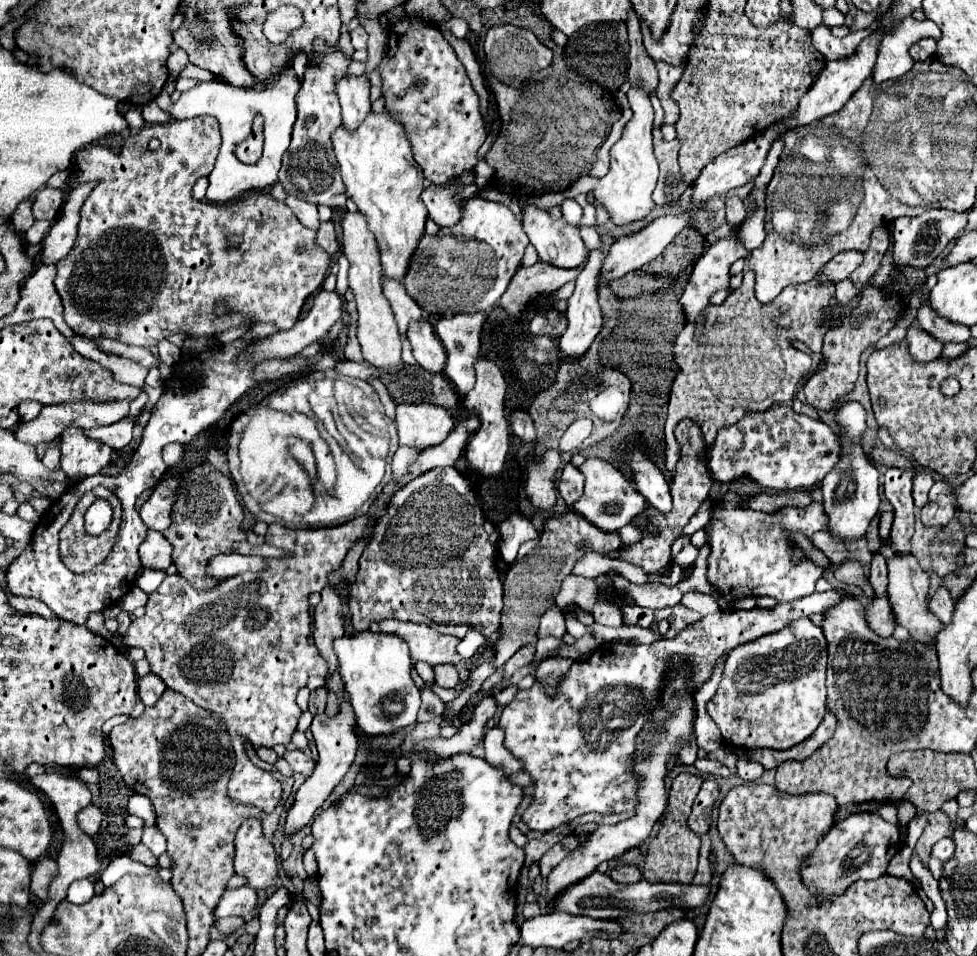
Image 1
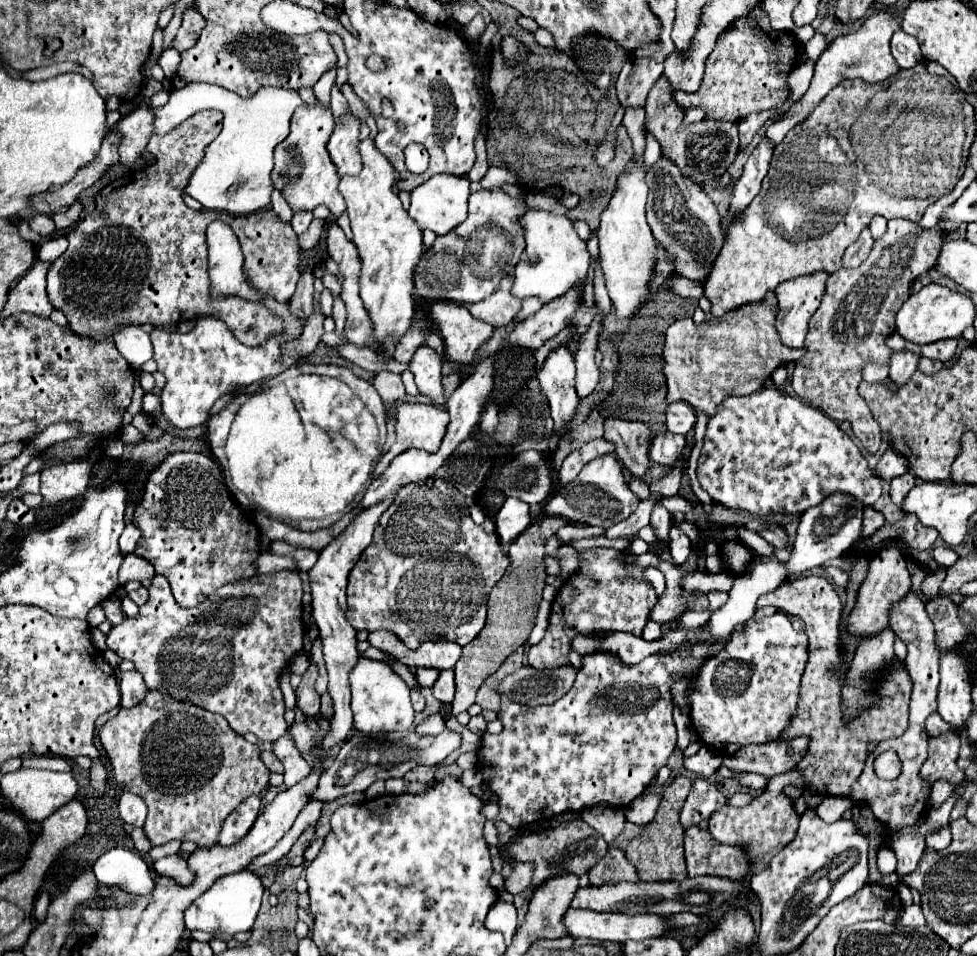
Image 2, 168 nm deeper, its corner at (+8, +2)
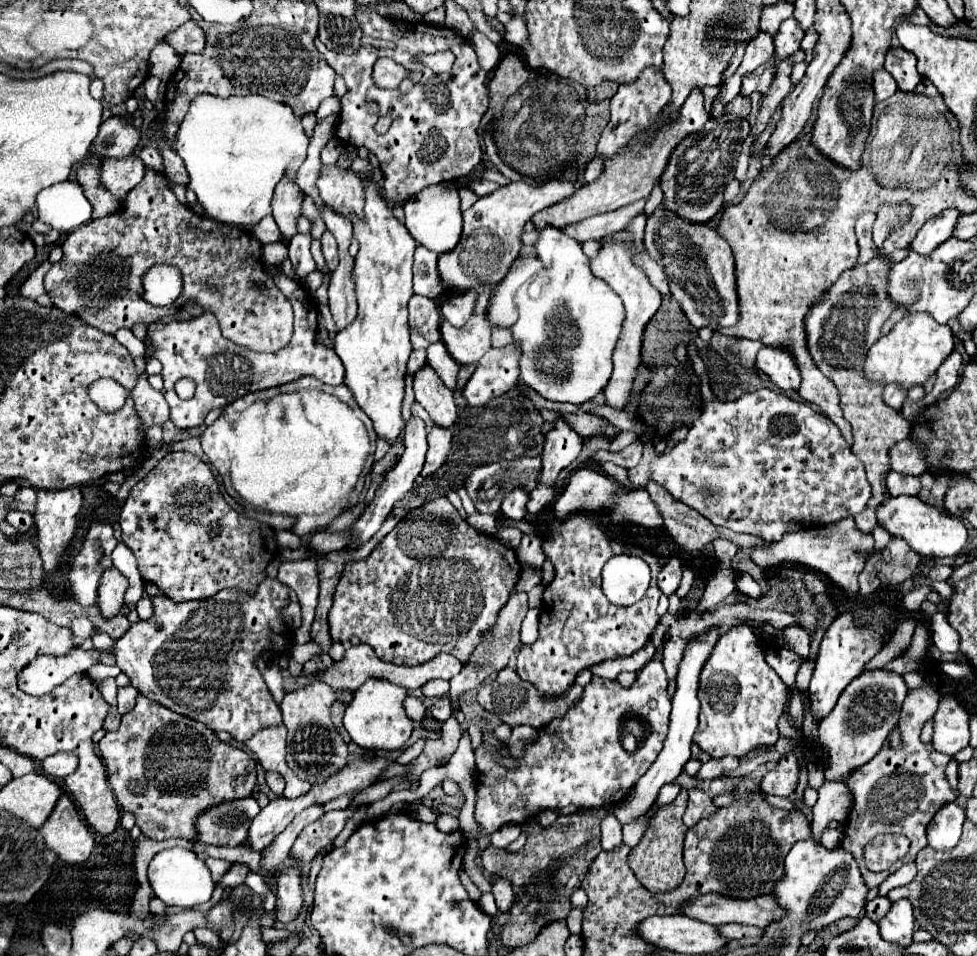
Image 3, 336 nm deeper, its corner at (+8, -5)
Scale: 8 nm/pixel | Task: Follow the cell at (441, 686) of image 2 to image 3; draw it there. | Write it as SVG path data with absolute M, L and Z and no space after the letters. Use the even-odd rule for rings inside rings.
M439 699L431 709L429 709L429 713L433 715L433 719L437 719L437 721L447 721L449 717L451 717L451 713L453 713L453 709L451 709L451 701L449 699Z

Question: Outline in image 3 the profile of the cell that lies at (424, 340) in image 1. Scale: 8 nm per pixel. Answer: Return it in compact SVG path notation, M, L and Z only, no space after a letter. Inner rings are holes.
M429 365L415 373L413 389L415 401L429 413L437 427L451 427L455 423L457 407L453 403L453 395Z

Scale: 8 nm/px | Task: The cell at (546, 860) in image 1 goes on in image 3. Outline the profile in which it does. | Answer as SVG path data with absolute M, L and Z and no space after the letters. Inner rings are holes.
M497 879L493 883L493 889L491 889L493 897L495 897L495 903L497 903L497 909L499 913L507 913L511 903L513 903L513 891L511 891L511 885L507 879Z

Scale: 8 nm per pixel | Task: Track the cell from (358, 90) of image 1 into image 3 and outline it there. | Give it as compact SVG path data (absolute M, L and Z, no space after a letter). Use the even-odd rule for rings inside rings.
M337 163L329 167L321 167L321 177L317 179L317 187L321 199L329 209L341 213L345 219L351 215L361 217L361 209L365 205L365 193L361 187L361 179L351 169L339 169Z

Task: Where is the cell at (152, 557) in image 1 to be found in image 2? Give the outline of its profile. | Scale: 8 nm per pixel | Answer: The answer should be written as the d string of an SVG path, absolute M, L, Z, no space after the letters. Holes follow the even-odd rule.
M135 552L133 554L127 554L123 564L121 564L121 570L119 570L119 584L123 586L125 582L129 580L147 580L147 578L153 578L155 576L155 570L151 566L149 560L137 556Z

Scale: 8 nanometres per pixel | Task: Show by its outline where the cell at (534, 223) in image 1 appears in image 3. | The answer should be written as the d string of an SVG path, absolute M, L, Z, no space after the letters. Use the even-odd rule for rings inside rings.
M549 225L541 231L541 237L539 237L535 249L537 249L537 257L545 265L545 273L549 273L549 285L553 285L553 293L549 293L549 309L545 309L545 313L541 313L541 321L537 321L537 325L529 325L529 329L525 329L525 337L521 337L521 341L513 341L521 349L521 359L519 359L521 375L519 375L519 379L527 387L531 387L535 393L539 393L541 397L545 397L549 401L583 405L583 403L591 401L599 391L603 391L609 377L611 377L611 371L613 371L611 355L613 355L615 343L617 343L619 333L621 333L625 309L621 305L621 299L613 293L613 289L609 289L609 285L605 285L605 281L597 279L591 273L589 259L585 257L585 253L581 251L581 245L575 239L567 237L565 233L561 233L559 229ZM555 315L565 315L563 321L569 321L569 325L573 325L577 329L575 345L573 345L571 339L565 339L563 341L565 345L559 345L559 347L555 345L555 351L553 351L555 357L561 353L561 357L565 357L565 361L569 361L569 373L567 375L561 375L561 373L565 373L567 367L545 367L545 351L541 353L541 349L545 349L545 345L549 345L549 329L553 329L551 321L553 321Z

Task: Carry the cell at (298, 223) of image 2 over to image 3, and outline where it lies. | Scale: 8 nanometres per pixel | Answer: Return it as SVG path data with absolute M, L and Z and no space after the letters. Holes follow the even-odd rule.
M297 233L289 239L289 259L293 263L293 269L297 277L307 277L311 271L315 271L315 261L311 257L311 235Z

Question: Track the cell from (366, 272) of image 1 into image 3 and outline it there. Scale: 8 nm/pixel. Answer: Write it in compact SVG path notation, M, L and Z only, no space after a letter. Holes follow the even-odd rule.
M323 233L321 235L321 251L323 251L323 257L325 257L325 263L329 267L329 271L335 271L337 263L339 263L339 257L337 257L337 241L333 237L333 233Z

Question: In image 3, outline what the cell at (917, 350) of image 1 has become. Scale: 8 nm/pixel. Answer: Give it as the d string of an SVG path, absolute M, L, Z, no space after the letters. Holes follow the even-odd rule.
M889 385L883 391L883 401L885 401L885 405L893 407L895 411L901 411L901 405L905 401L905 391L899 385Z

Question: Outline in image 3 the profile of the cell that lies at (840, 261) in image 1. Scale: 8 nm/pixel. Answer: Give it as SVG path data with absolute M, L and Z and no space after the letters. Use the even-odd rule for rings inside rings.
M761 347L761 351L757 353L755 365L781 391L797 391L799 389L799 383L801 383L799 369L795 365L795 359L785 349Z

